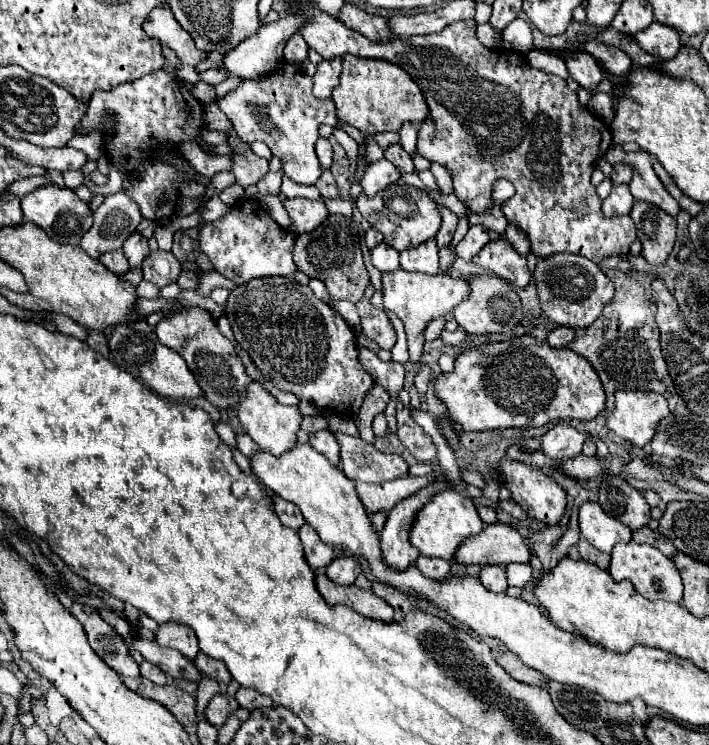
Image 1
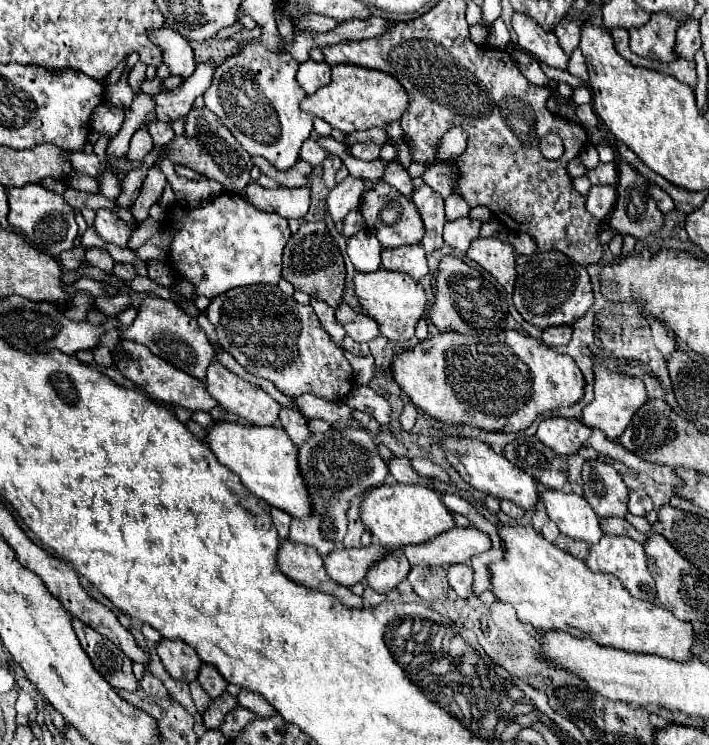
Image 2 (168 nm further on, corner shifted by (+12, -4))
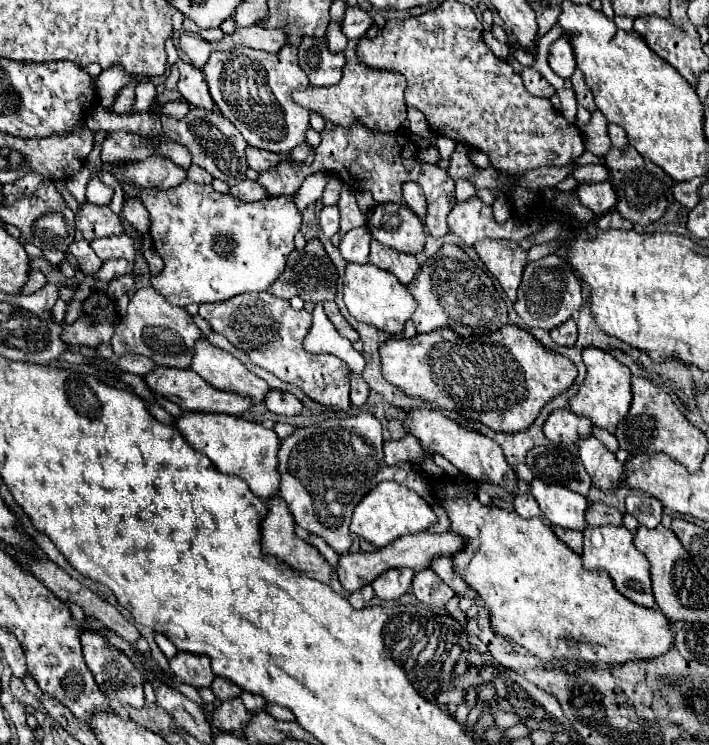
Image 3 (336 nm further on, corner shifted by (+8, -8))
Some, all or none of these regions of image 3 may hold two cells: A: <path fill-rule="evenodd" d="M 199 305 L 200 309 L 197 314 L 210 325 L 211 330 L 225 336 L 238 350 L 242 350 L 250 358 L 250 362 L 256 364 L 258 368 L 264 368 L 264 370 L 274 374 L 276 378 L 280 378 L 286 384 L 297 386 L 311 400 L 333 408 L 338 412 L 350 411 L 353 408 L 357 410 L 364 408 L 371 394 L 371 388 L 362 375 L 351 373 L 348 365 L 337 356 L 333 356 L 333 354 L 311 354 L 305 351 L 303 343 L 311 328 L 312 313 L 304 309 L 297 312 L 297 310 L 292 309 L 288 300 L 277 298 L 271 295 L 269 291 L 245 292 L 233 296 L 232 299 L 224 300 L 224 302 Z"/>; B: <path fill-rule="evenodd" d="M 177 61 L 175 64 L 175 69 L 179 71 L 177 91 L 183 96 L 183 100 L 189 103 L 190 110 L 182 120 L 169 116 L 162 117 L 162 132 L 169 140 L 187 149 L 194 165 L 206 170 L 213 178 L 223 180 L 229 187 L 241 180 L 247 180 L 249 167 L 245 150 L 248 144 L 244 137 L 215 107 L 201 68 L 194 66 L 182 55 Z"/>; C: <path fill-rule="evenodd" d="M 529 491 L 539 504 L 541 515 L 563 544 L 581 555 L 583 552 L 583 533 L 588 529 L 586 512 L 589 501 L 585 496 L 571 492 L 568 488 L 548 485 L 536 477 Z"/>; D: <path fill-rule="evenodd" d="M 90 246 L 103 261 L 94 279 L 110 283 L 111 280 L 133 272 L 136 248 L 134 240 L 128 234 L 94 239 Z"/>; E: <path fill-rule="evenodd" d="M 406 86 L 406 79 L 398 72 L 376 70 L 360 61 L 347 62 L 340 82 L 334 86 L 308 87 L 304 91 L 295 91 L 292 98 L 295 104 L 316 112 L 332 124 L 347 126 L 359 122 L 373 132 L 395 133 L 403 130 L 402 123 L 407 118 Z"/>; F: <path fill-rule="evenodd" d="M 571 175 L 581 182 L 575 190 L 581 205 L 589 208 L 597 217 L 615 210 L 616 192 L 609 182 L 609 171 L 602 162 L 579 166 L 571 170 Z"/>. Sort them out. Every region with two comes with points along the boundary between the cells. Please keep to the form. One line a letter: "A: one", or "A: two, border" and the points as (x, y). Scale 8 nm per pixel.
A: two, border (351, 373), (349, 375), (350, 387), (348, 397), (353, 407)
B: two, border (190, 106), (205, 107), (208, 110), (215, 107)
C: two, border (551, 526), (559, 525), (582, 533)
D: two, border (103, 261), (122, 257), (133, 262)
E: one
F: two, border (608, 181), (594, 182), (581, 183)

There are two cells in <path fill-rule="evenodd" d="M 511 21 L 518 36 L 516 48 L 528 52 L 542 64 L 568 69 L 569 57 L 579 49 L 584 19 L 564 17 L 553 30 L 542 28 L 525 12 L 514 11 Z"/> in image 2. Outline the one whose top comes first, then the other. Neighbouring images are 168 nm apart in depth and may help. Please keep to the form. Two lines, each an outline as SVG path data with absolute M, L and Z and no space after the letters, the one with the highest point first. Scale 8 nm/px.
M514 11L511 21L518 36L516 48L528 52L542 64L568 69L569 56L564 55L553 30L542 28L525 12Z
M564 17L556 28L553 28L558 45L562 48L565 56L572 57L572 52L579 49L581 26L584 23L585 20L579 17L572 20Z

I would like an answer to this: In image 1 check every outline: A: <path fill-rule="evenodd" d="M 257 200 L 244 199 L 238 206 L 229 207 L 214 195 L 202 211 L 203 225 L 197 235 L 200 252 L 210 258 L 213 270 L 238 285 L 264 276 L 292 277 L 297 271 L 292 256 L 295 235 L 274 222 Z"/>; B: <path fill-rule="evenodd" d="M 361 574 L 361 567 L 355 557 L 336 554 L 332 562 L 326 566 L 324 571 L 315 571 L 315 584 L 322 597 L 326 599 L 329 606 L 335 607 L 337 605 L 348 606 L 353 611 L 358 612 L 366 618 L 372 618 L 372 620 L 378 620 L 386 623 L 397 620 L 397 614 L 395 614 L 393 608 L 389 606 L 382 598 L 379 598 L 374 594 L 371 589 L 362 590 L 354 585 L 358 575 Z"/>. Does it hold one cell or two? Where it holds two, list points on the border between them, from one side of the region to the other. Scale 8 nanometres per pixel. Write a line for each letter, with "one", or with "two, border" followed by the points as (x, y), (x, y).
A: two, border (233, 207), (226, 215), (203, 223)
B: two, border (323, 571), (333, 583), (341, 586), (353, 585)

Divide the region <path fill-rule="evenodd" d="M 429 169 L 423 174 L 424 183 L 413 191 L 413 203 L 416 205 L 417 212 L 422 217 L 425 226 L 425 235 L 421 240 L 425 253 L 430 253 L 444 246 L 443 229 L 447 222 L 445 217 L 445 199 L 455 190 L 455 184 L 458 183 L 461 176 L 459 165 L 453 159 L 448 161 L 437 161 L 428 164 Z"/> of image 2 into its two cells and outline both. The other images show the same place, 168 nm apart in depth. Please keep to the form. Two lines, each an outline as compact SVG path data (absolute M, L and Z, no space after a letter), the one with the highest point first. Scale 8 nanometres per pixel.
M449 159L428 164L428 166L429 169L422 176L424 183L439 192L442 199L448 198L455 190L455 184L462 174L459 165L453 159Z
M425 183L414 189L412 199L425 226L425 235L421 240L425 253L442 248L444 246L443 229L447 222L445 199Z

